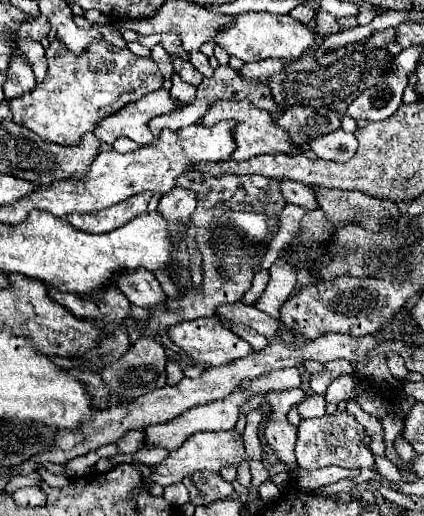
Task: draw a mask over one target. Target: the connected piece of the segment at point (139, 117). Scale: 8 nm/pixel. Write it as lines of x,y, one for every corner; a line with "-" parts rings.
161,88
151,94
145,94
145,98
131,102
129,106
123,106
115,114
109,114
109,118
97,122
93,134
97,134
99,142
107,144
113,144
115,138
119,136
127,136
137,144
151,144
151,132
147,128
147,122
153,116
171,112
175,108
177,104
169,98
169,92

